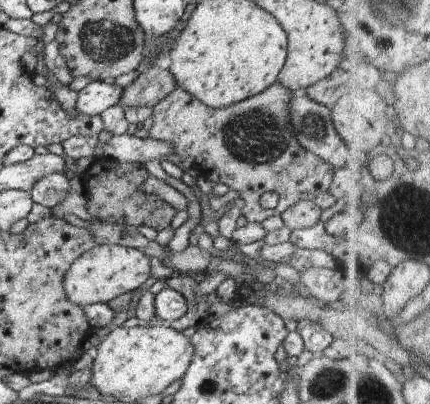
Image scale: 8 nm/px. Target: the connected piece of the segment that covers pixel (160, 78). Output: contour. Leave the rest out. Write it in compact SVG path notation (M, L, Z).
M150 67L123 90L119 100L120 106L149 107L153 109L178 85L169 70Z

